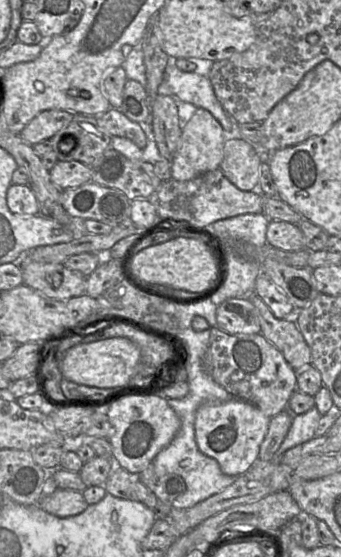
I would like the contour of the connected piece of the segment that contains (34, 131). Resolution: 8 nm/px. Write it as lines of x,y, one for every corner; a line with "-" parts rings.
47,110
34,117
19,133
30,145
50,139
59,130
69,125
74,113
66,110

